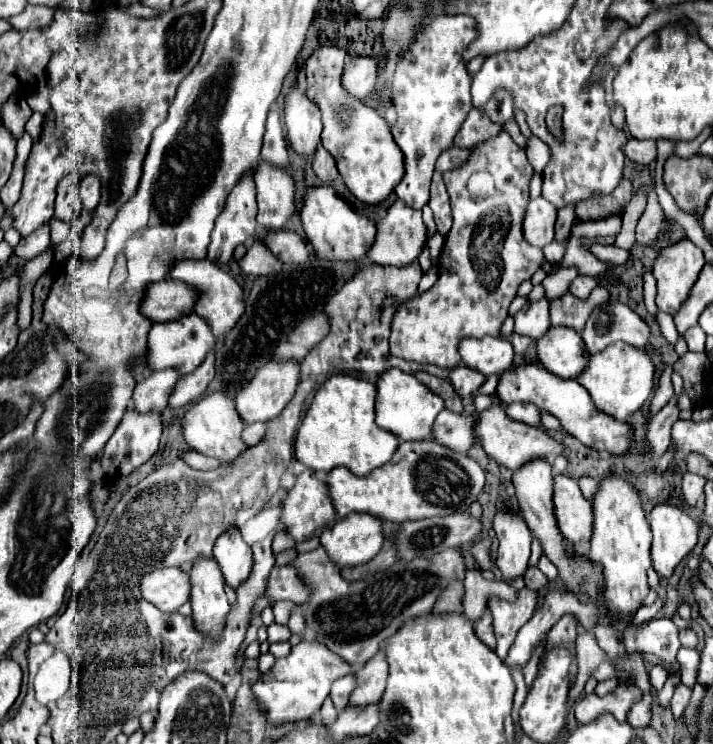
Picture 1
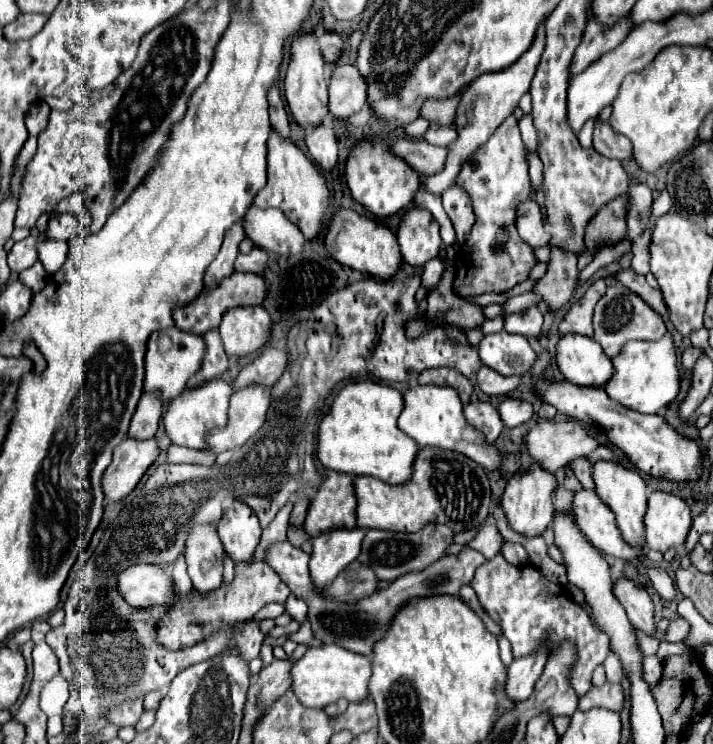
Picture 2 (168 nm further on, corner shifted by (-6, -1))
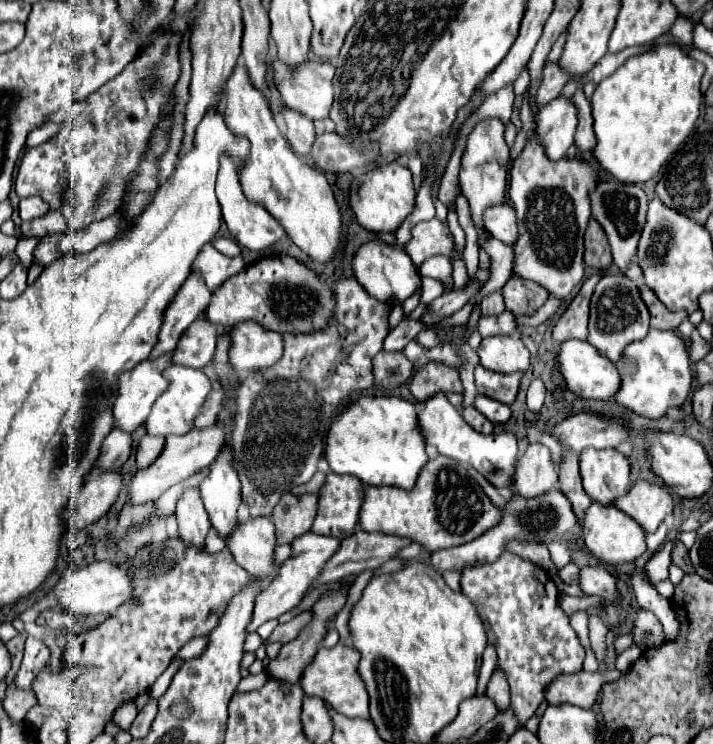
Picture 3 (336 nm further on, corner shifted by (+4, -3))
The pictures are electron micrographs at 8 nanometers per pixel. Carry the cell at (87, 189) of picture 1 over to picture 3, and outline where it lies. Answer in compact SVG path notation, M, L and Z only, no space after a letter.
M48 211L46 215L22 223L24 237L42 237L46 233L64 233L66 231L66 219L62 211Z

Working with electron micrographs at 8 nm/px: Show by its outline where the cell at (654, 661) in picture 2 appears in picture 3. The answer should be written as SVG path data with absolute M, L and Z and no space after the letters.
M616 669L596 673L574 673L574 675L560 675L546 691L546 701L550 705L570 703L576 707L592 707L598 701L598 693L602 685L612 682L625 675Z

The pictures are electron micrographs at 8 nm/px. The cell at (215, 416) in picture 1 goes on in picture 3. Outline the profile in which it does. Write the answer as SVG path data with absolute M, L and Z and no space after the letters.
M172 365L170 369L166 369L166 377L170 381L170 387L158 397L158 401L152 407L150 417L146 419L148 435L168 437L168 435L184 435L186 431L192 431L194 417L198 417L198 413L200 413L200 409L202 409L202 405L206 401L206 395L212 389L210 379L200 369Z

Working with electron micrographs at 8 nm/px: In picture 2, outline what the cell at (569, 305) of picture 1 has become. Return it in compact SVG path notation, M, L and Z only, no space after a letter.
M596 279L586 293L572 303L572 307L568 309L568 313L564 315L564 319L560 321L560 333L568 335L568 333L578 333L578 335L586 335L592 337L592 313L594 313L594 305L598 303L598 299L602 297L602 293L606 291L606 281L604 279Z

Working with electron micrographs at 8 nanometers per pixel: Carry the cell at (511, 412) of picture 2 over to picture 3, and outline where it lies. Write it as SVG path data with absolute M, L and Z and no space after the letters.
M478 395L474 407L476 407L482 415L486 415L494 425L502 425L502 423L506 423L506 421L512 417L510 405L502 405L500 401L494 401L494 399L490 399L490 397Z

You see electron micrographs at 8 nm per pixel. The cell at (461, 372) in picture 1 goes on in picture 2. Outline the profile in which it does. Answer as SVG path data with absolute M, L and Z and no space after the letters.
M482 367L478 371L478 385L486 395L510 395L518 383L520 383L520 375L516 377L504 377L504 375L496 375L496 371L492 371L490 367Z

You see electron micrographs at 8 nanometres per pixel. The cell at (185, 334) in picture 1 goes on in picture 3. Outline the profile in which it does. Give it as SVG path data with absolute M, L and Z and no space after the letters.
M164 353L162 357L140 361L130 373L122 373L120 389L118 389L118 399L114 403L116 427L126 429L126 431L134 431L134 429L138 429L148 419L154 401L168 389L168 381L164 377L164 371L172 365L172 357L174 357L174 353Z

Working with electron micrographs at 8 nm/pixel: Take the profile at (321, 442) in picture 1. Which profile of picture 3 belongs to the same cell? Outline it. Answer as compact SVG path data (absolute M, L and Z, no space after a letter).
M386 395L356 397L332 419L324 441L324 457L334 473L360 477L364 485L412 489L422 465L428 461L416 423L416 409L406 399Z

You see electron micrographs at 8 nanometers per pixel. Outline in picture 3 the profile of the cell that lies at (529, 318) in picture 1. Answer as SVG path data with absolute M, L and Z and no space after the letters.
M504 311L500 315L492 315L492 317L480 317L480 321L478 321L478 331L482 337L512 335L516 329L518 329L516 317L510 311Z

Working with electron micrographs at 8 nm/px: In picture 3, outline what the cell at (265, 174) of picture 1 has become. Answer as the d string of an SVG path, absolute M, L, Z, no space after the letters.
M238 65L226 83L226 125L234 135L244 135L252 143L248 163L238 171L240 185L248 201L266 207L284 227L286 235L318 265L328 263L340 243L340 209L326 175L298 157L286 137L278 131L266 97L250 85L244 65Z

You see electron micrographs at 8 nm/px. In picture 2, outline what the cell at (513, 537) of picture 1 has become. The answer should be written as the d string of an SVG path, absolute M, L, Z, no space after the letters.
M532 461L526 469L520 469L506 485L502 495L502 507L510 521L510 527L526 537L540 535L546 525L554 519L554 491L558 489L558 481L554 473L548 473L538 461Z

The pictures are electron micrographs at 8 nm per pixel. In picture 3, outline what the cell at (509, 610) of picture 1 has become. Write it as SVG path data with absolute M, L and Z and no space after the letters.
M504 551L494 563L466 567L460 585L486 621L488 639L498 651L498 665L510 683L510 707L518 721L526 723L544 701L546 687L554 677L582 671L586 649L558 605L560 593L546 569L510 551Z

